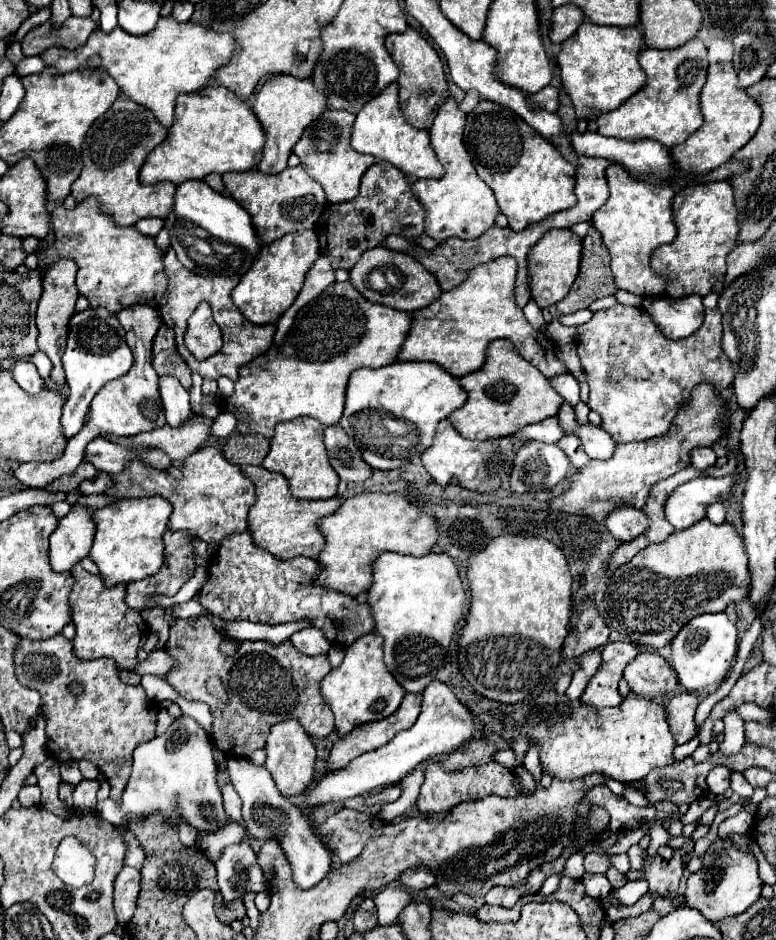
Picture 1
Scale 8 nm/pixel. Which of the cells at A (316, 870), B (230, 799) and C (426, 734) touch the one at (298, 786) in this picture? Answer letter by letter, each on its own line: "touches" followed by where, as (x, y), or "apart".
A: touches (275, 784)
B: apart
C: touches (306, 787)

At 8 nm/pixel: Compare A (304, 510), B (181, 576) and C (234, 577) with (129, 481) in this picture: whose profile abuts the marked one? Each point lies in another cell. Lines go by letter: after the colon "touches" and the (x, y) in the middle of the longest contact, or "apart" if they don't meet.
A: touches (255, 494)
B: touches (182, 530)
C: touches (233, 533)

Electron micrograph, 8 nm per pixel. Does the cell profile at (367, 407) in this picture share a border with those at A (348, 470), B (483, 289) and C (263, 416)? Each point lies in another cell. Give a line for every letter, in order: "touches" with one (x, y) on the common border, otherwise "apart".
A: touches (356, 444)
B: touches (433, 363)
C: touches (349, 376)

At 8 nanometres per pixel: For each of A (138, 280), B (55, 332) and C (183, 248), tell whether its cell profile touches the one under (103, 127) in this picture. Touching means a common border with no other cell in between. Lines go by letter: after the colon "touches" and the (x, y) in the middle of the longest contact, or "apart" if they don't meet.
A: touches (105, 213)
B: apart
C: touches (172, 202)

